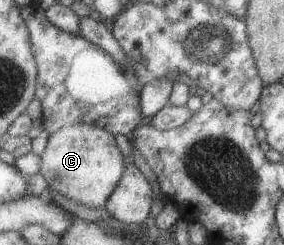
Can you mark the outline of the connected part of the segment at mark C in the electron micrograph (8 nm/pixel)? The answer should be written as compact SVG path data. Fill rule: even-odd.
M86 123L64 125L48 135L46 148L39 159L39 175L46 181L47 188L86 207L100 209L105 208L106 199L120 181L126 162L114 136Z

